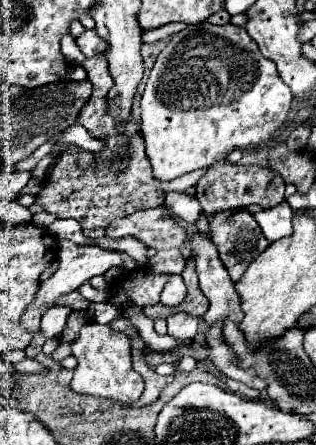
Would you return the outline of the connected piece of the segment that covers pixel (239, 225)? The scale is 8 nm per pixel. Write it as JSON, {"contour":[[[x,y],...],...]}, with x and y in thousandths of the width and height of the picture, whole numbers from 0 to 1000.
{"contour":[[[712,472],[706,481],[693,476],[674,490],[661,490],[661,508],[674,548],[687,553],[693,580],[706,584],[706,598],[718,602],[731,629],[756,629],[763,616],[782,607],[782,598],[851,553],[820,503],[782,472]]]}

